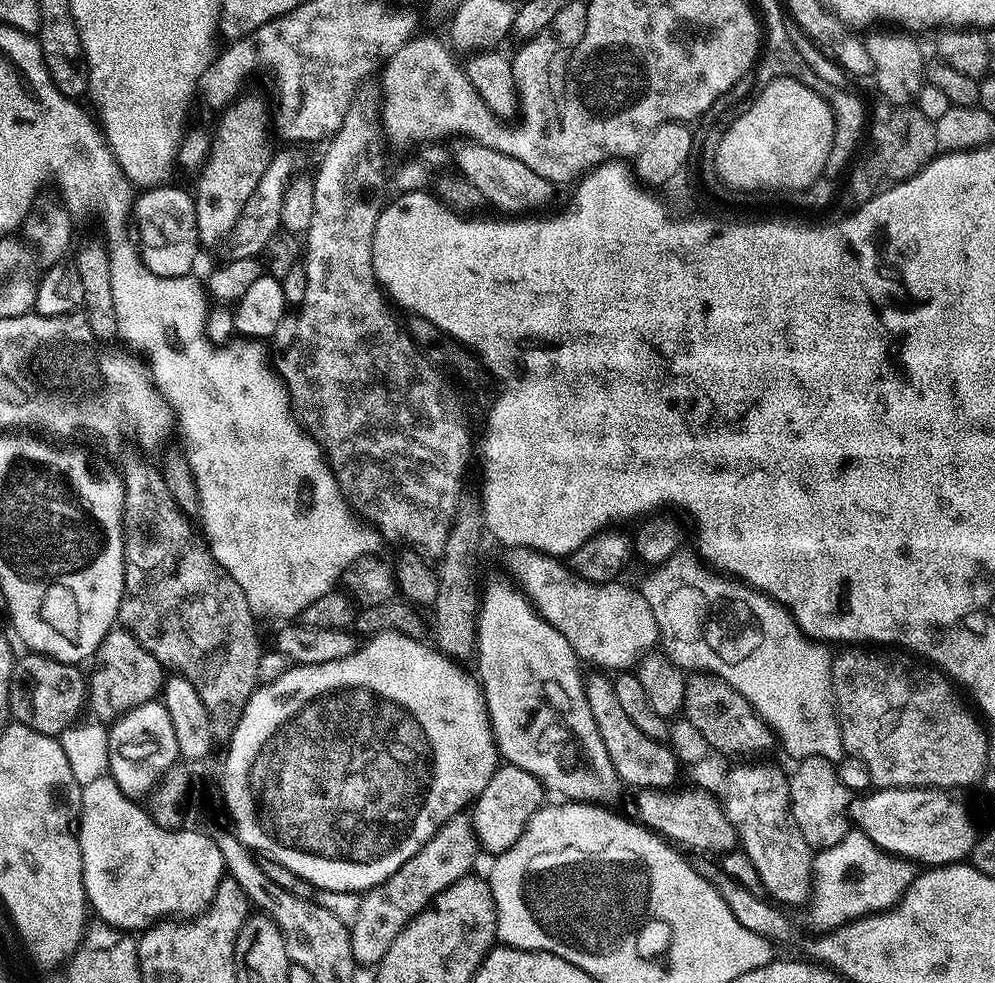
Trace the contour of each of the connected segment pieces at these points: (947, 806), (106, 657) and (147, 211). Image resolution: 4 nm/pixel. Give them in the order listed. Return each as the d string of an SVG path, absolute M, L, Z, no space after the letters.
M882 788L857 795L848 814L858 831L884 853L924 864L920 866L959 864L971 857L978 829L972 825L971 814L952 796L942 788Z
M123 626L111 628L102 638L94 657L96 665L92 668L92 676L87 677L88 685L87 703L97 721L115 722L127 712L134 710L135 707L142 706L143 703L150 703L161 695L166 679L166 669L164 665L150 654L134 638L131 632Z
M157 186L141 191L132 205L131 223L134 225L134 243L140 252L140 261L154 274L174 278L193 271L196 255L202 251L198 234L196 201L191 191Z

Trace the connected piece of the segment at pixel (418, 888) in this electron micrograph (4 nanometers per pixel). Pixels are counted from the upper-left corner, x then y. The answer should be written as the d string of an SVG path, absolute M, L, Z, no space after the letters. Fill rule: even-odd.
M467 811L451 816L441 828L433 834L430 842L414 854L414 858L406 858L390 878L380 884L375 884L363 893L358 906L358 918L350 925L352 933L352 949L357 965L379 965L380 959L390 950L394 938L402 934L402 930L415 916L431 904L434 897L442 894L454 882L469 875L476 864L476 832L472 828L472 821Z

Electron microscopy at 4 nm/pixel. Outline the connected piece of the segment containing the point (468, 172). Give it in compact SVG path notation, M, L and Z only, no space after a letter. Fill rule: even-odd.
M461 139L456 149L451 149L450 156L456 165L455 171L476 187L478 194L489 205L502 208L506 214L520 214L524 208L532 208L544 203L554 192L554 185L546 178L534 174L530 166L518 162L518 158L510 158L510 154L502 154L502 150L490 150L490 146L482 146L477 140Z

